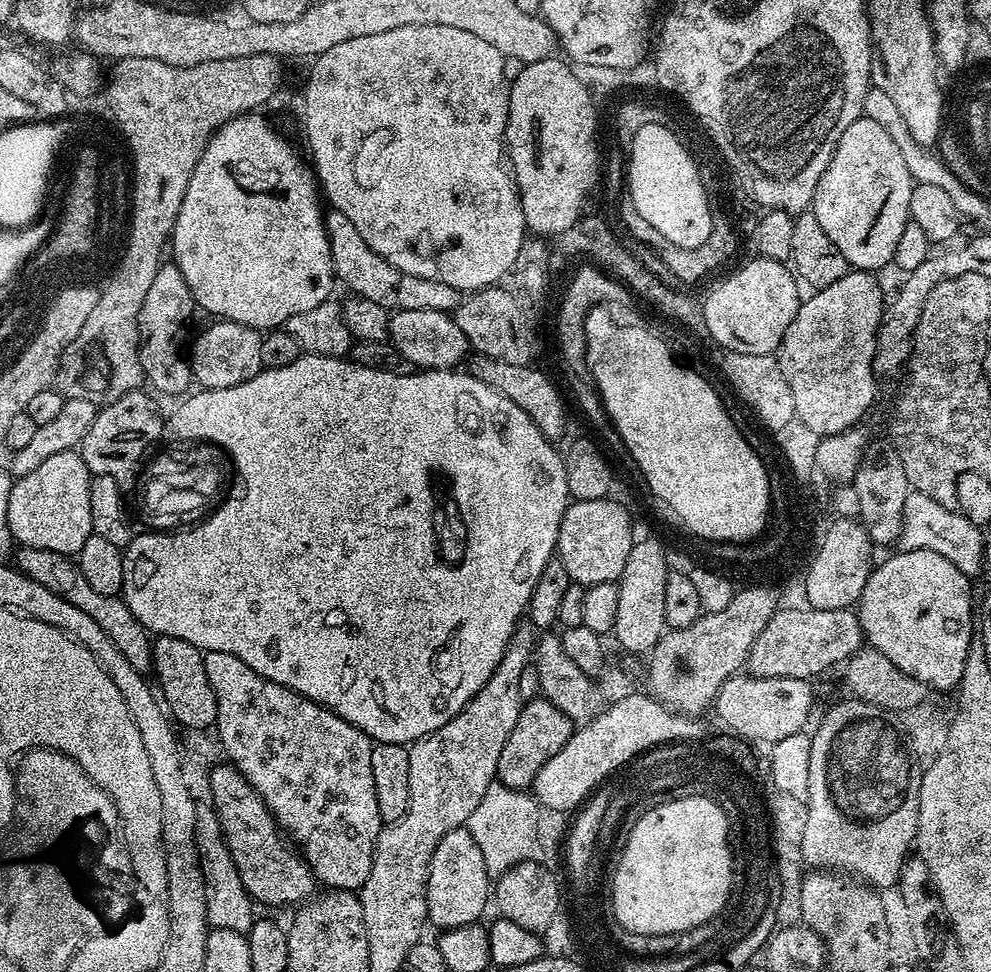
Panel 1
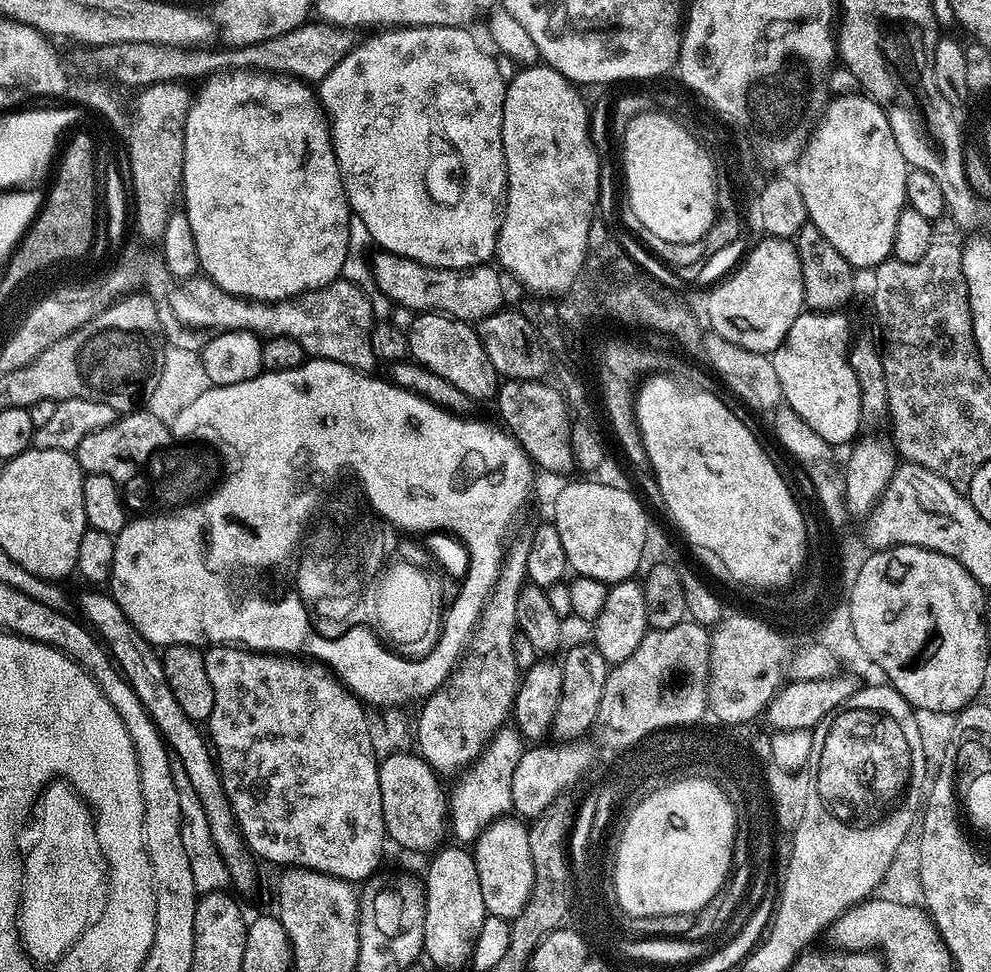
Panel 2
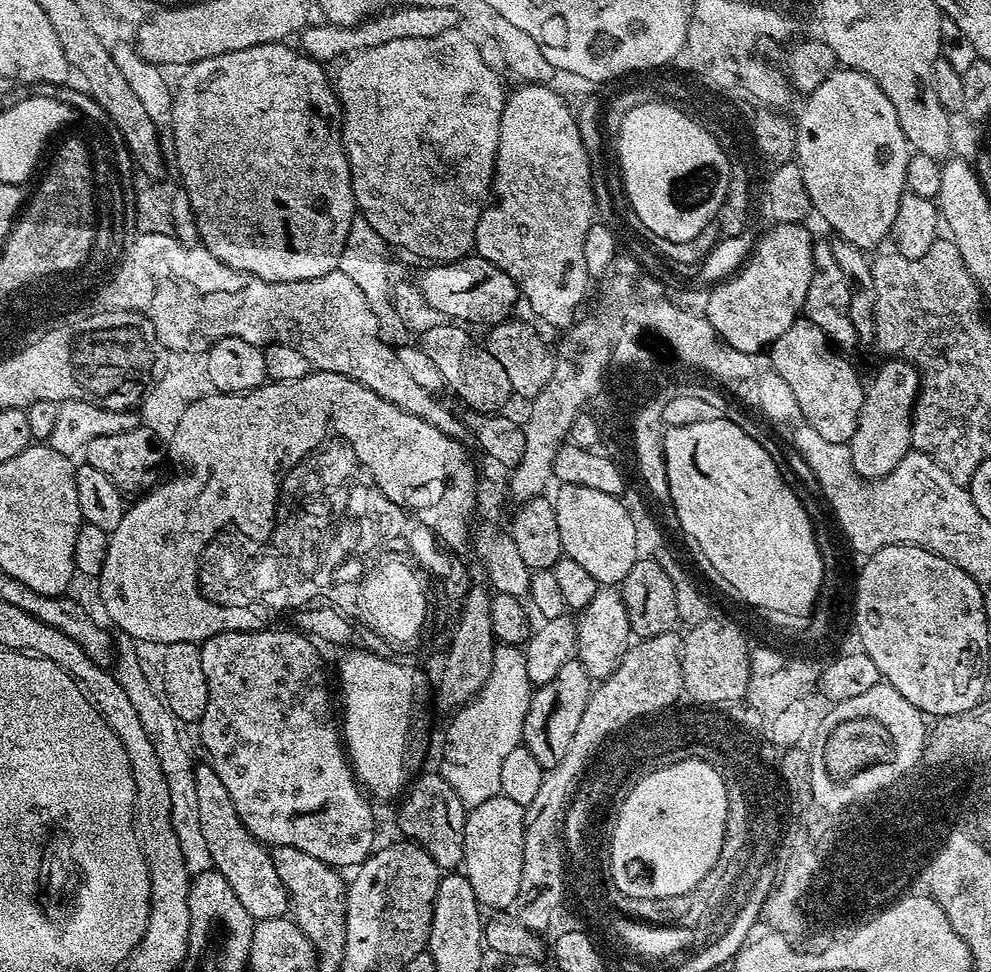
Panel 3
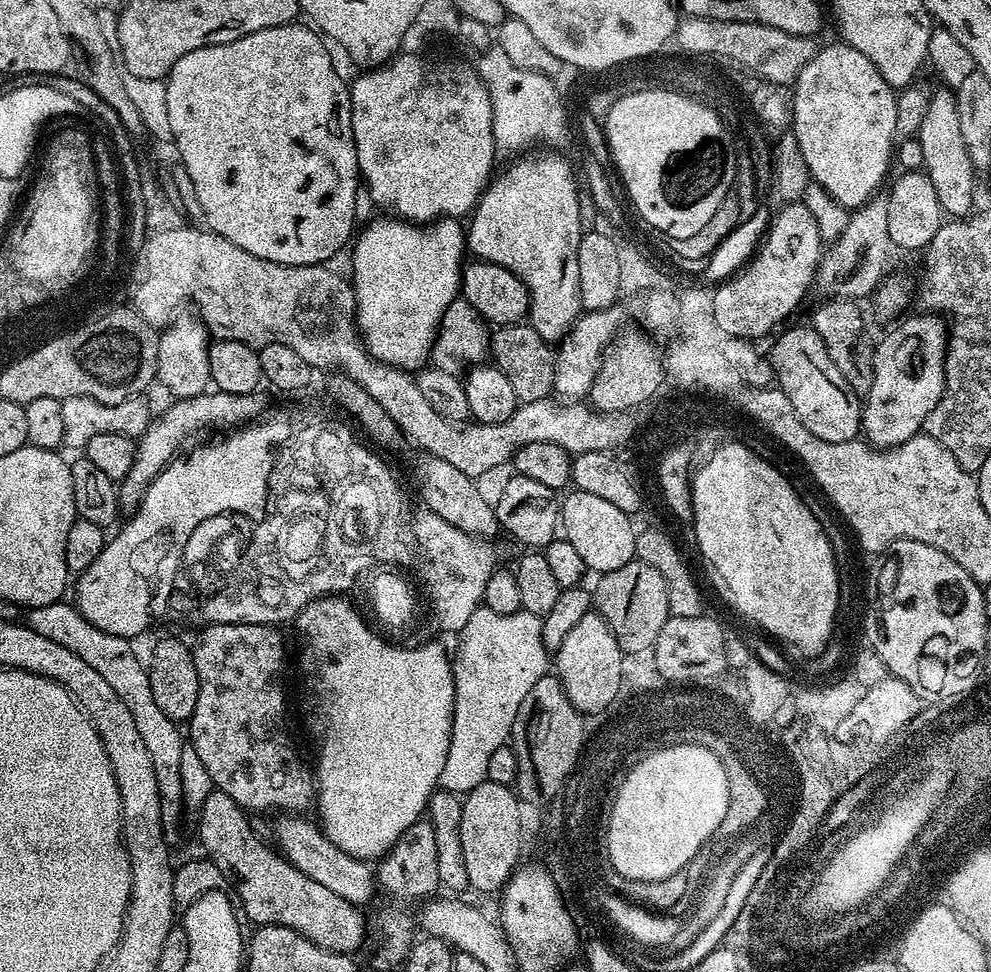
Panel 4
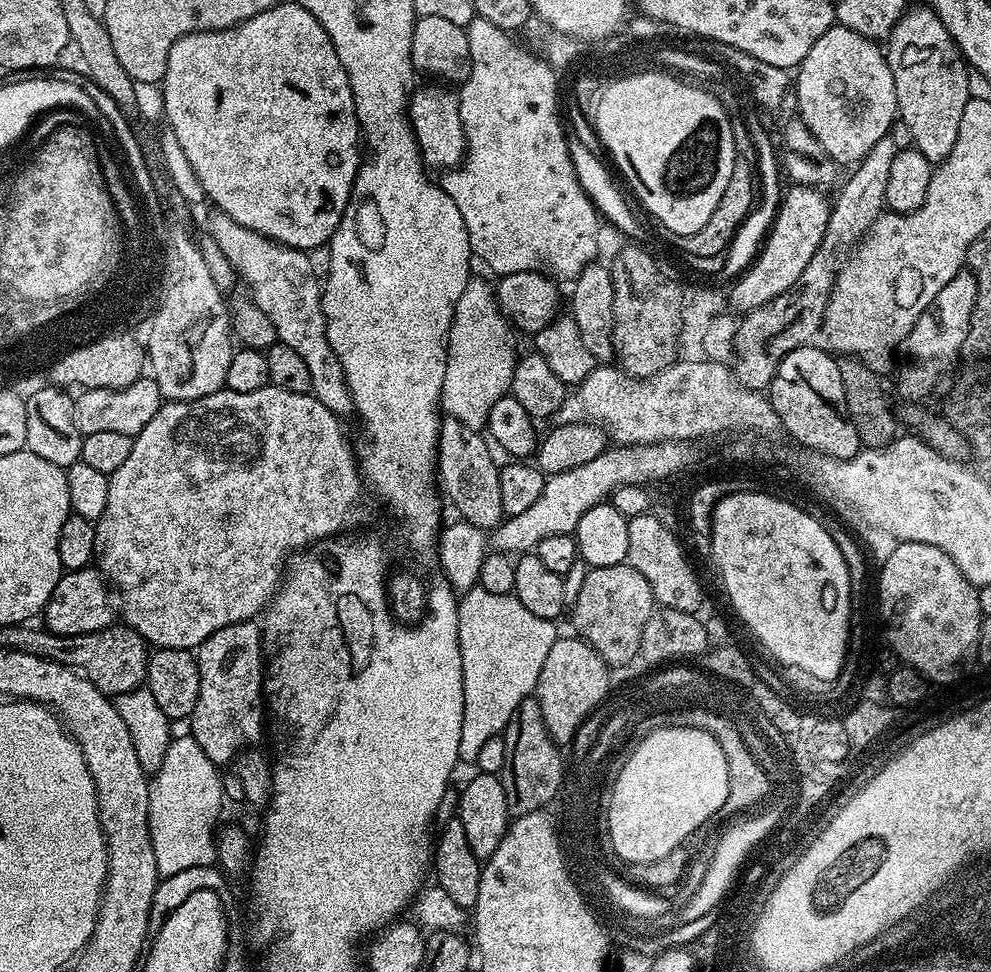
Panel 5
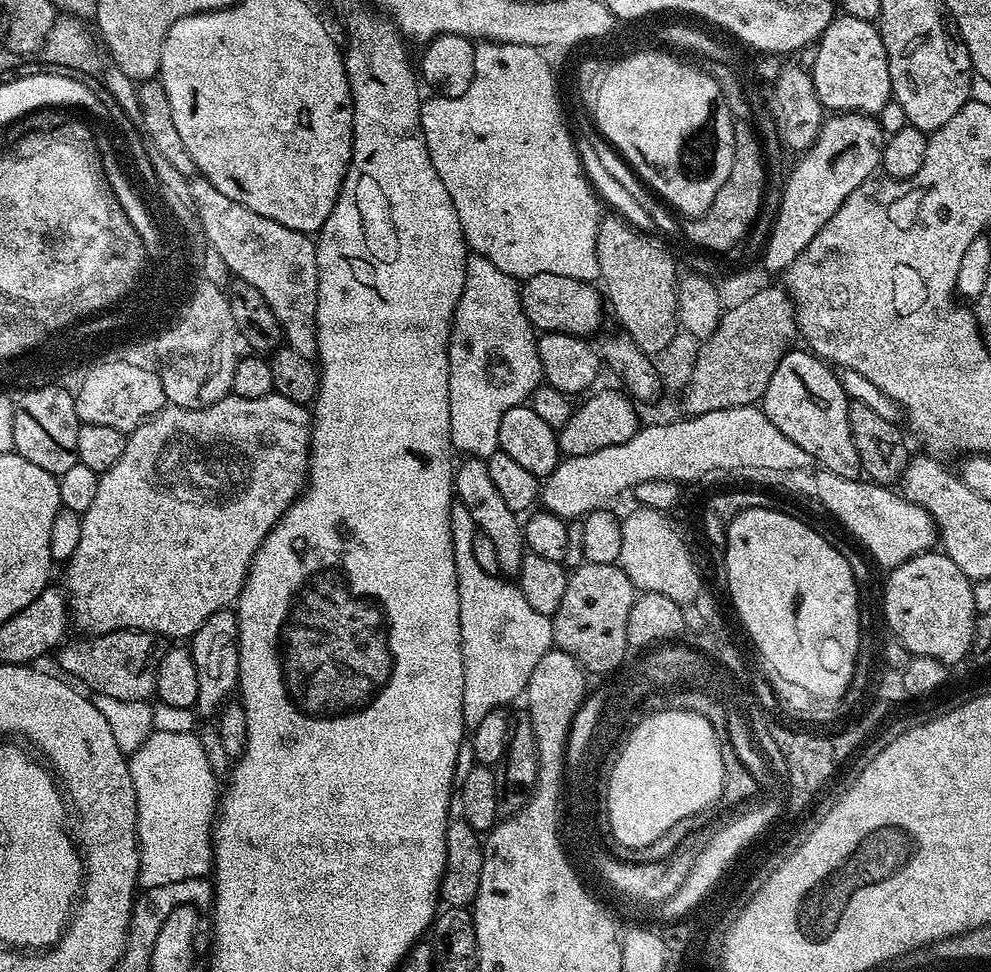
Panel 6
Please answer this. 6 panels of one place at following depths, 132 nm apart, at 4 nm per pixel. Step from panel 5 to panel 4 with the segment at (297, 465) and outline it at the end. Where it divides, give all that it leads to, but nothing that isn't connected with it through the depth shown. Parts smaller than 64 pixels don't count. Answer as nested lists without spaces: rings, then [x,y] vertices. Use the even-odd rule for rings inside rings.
[[[216,390],[211,394],[193,396],[191,398],[177,399],[165,410],[153,419],[151,426],[139,437],[136,445],[136,457],[134,466],[130,466],[130,474],[126,474],[124,480],[119,481],[118,491],[121,505],[125,509],[135,509],[140,499],[144,497],[144,491],[148,489],[148,483],[154,479],[167,464],[172,463],[176,448],[176,436],[172,432],[188,432],[192,428],[192,412],[256,412],[260,408],[259,395],[231,396],[225,392]]]

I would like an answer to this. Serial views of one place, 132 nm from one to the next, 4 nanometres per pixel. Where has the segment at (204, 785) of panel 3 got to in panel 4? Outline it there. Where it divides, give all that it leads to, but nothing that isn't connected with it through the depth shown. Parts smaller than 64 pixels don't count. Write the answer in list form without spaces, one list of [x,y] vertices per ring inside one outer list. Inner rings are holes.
[[[213,790],[198,807],[198,814],[200,814],[200,844],[204,847],[203,855],[212,860],[214,866],[218,866],[218,870],[222,870],[227,887],[236,891],[234,896],[238,901],[239,911],[244,916],[248,915],[253,920],[253,925],[286,926],[331,952],[356,954],[356,951],[363,946],[364,916],[360,913],[363,911],[357,905],[346,902],[346,898],[338,898],[334,890],[326,890],[326,886],[314,882],[314,878],[306,878],[306,874],[299,872],[290,861],[284,859],[275,847],[267,848],[256,837],[255,830],[248,825],[249,817],[245,809],[240,808],[238,802],[230,798],[230,794]]]

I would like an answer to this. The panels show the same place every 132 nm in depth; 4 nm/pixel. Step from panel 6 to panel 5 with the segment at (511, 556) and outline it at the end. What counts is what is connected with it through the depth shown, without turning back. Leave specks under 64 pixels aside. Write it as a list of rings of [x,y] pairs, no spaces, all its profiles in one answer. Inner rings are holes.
[[[451,418],[441,419],[440,441],[436,447],[436,471],[439,487],[446,500],[448,495],[449,502],[456,507],[456,512],[460,515],[457,517],[465,524],[494,530],[506,519],[502,510],[502,490],[498,486],[501,465],[496,464],[492,457],[493,449],[489,441],[480,435],[477,429],[462,422]]]

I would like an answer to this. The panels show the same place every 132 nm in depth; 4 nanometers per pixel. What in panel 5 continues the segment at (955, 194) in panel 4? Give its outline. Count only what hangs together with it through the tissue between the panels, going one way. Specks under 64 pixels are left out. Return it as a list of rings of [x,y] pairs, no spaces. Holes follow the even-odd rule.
[[[909,7],[901,12],[894,30],[886,37],[890,74],[894,74],[896,110],[910,126],[913,145],[930,161],[944,160],[954,150],[962,110],[966,110],[969,65],[950,30],[932,8]]]

